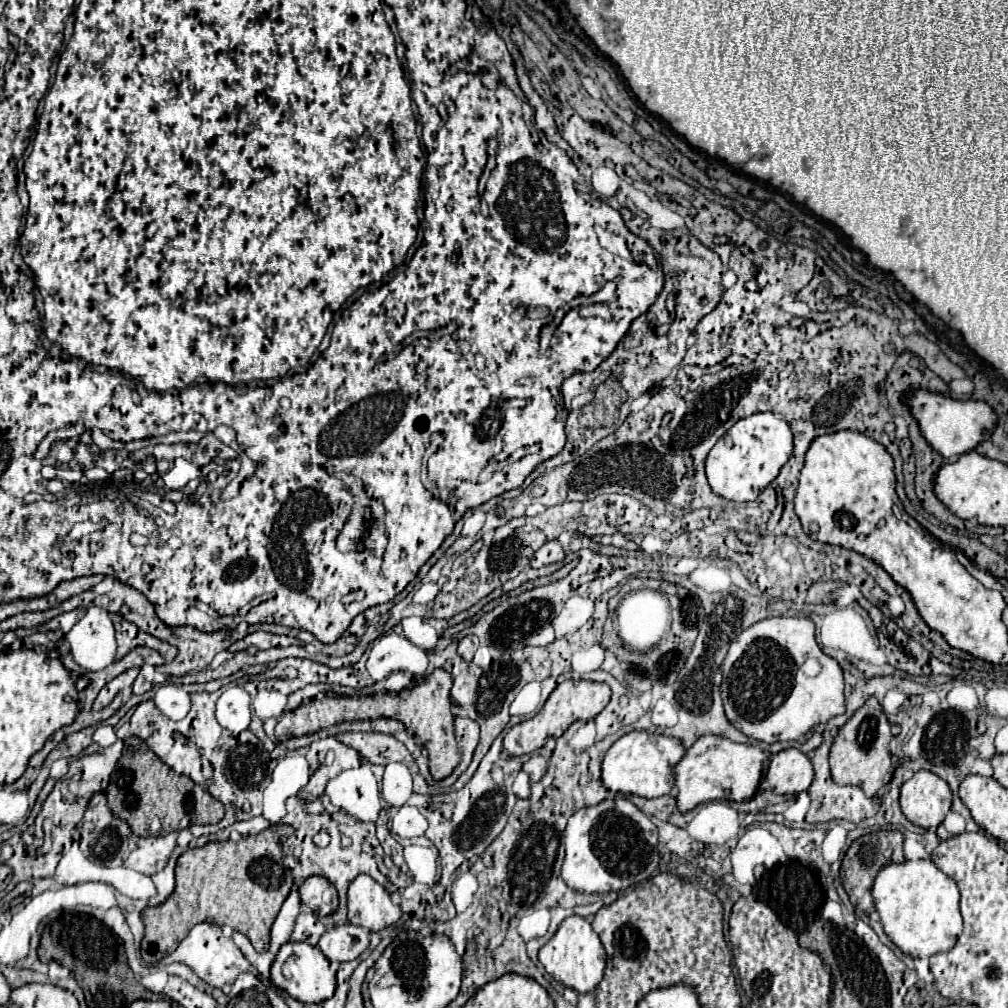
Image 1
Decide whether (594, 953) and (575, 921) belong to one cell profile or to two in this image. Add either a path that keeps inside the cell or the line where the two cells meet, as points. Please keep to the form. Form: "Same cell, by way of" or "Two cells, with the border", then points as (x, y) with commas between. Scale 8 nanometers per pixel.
Same cell, by way of (585, 941)

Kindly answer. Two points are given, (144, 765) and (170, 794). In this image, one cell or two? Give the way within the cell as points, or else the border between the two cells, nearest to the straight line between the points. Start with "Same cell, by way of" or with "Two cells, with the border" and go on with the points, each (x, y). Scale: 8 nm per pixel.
Same cell, by way of (161, 779)

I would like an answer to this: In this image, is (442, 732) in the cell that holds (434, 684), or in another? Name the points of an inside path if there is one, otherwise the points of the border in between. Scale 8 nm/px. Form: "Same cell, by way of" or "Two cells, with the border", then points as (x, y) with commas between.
Same cell, by way of (427, 695)

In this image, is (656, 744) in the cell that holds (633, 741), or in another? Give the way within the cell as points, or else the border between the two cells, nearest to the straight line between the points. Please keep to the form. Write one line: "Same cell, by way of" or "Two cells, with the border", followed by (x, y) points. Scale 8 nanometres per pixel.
Same cell, by way of (643, 750)

